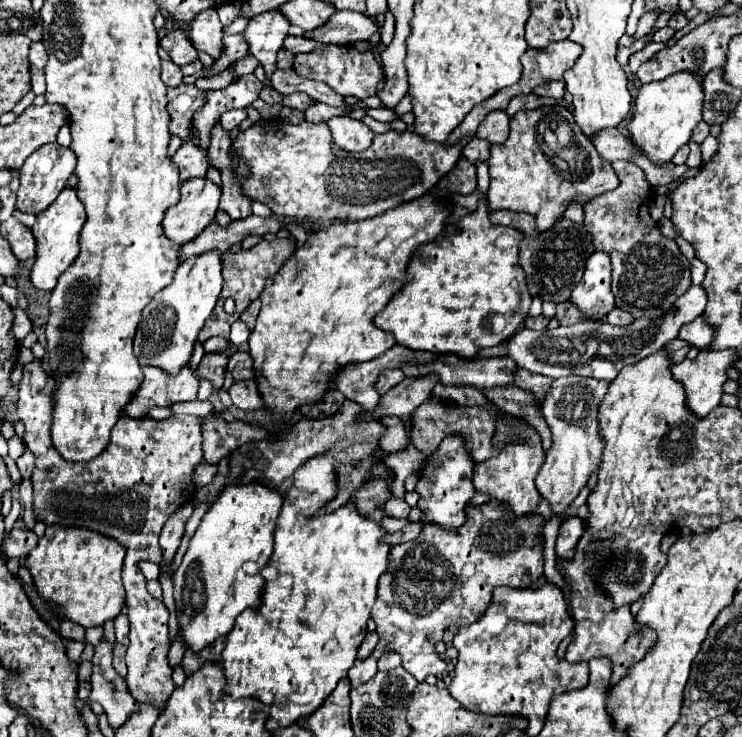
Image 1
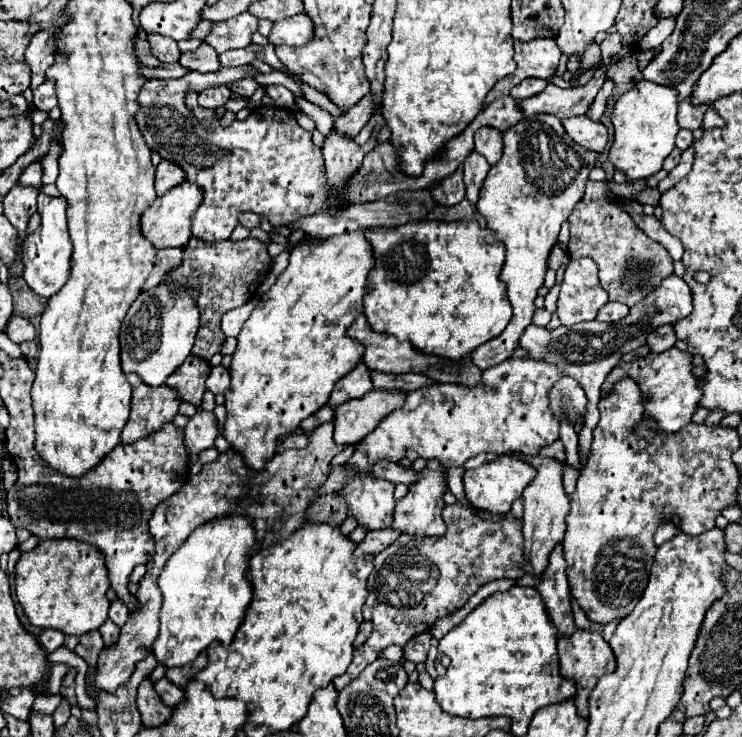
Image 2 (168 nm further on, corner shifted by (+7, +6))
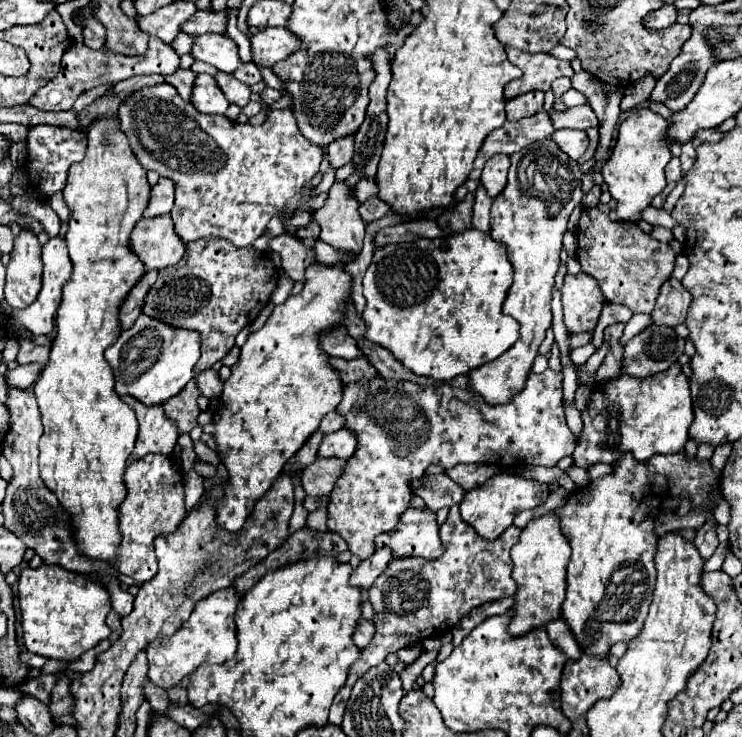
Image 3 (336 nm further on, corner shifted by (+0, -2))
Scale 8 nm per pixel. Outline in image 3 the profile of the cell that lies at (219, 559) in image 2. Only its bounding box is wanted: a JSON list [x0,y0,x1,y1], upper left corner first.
[147,588,241,690]

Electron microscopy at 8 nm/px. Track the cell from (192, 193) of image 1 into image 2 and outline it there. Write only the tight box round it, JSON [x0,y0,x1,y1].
[142,182,200,248]

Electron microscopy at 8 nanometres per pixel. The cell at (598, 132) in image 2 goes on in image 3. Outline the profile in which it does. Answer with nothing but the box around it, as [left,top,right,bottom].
[551,130,589,160]

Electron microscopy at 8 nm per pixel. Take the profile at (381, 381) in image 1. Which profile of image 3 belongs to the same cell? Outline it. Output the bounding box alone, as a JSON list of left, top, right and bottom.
[319,412,343,434]

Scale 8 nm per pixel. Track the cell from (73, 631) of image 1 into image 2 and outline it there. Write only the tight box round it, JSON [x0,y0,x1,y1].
[38,628,64,652]

